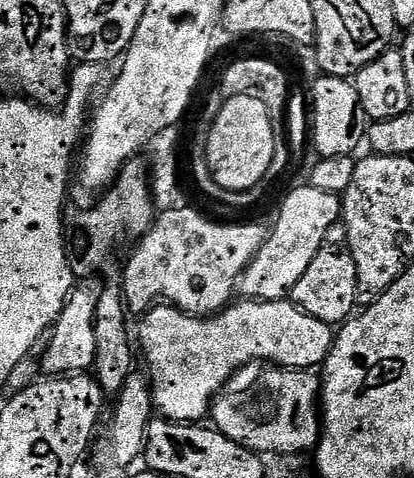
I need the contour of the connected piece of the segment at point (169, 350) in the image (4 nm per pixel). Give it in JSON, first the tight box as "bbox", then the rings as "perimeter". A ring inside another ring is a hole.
{"bbox":[138,299,336,423],"perimeter":[[[249,299],[239,300],[237,303],[231,303],[222,310],[221,313],[216,313],[208,317],[191,317],[189,313],[182,313],[175,309],[172,305],[165,303],[155,304],[154,308],[149,309],[148,312],[141,314],[138,325],[138,341],[142,344],[142,353],[146,356],[146,365],[150,368],[148,372],[148,380],[152,390],[152,405],[155,410],[158,409],[163,418],[175,423],[198,423],[209,414],[210,407],[214,403],[215,397],[227,388],[226,380],[233,375],[237,369],[245,367],[249,361],[266,361],[262,363],[269,363],[274,367],[281,367],[284,369],[300,369],[303,371],[313,370],[315,367],[321,366],[325,362],[326,357],[330,354],[330,349],[334,345],[334,338],[336,336],[335,330],[331,326],[325,325],[320,319],[312,319],[312,315],[308,315],[304,310],[299,309],[293,301],[287,299],[284,301],[252,301]]]}

